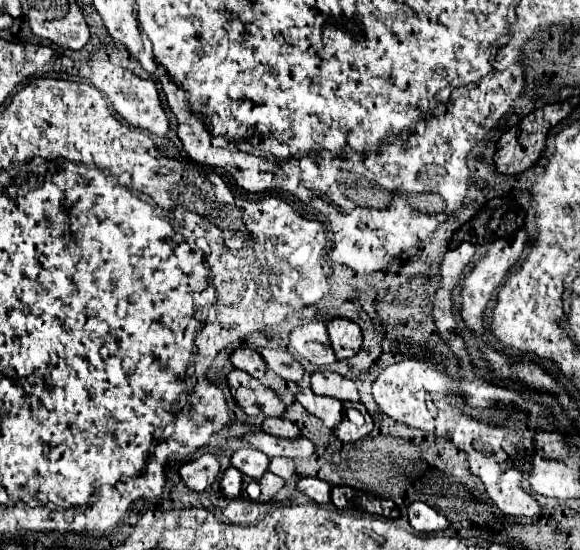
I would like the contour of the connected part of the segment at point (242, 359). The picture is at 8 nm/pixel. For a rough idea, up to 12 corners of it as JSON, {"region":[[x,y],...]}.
{"region":[[240,347],[230,355],[236,369],[260,379],[266,361],[256,349]]}

